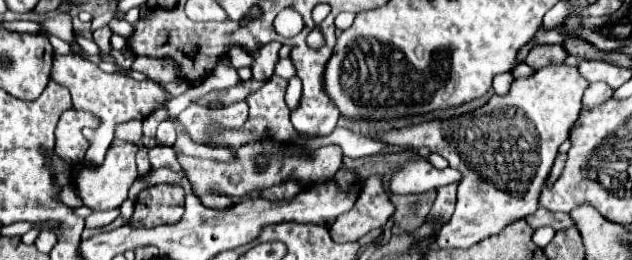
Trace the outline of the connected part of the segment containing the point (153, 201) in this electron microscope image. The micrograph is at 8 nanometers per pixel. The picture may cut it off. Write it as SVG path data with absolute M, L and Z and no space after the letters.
M155 184L137 196L131 216L133 228L153 228L161 224L177 224L185 212L185 190L175 184Z

